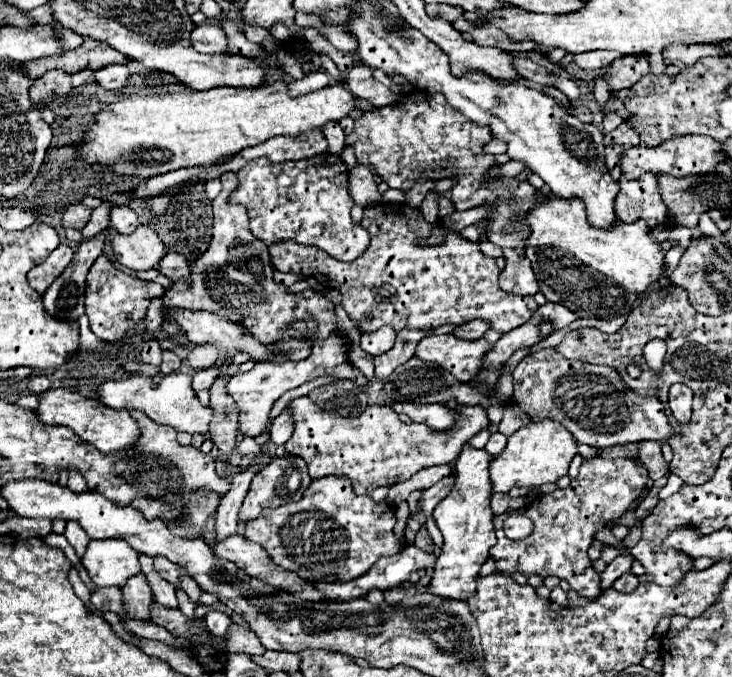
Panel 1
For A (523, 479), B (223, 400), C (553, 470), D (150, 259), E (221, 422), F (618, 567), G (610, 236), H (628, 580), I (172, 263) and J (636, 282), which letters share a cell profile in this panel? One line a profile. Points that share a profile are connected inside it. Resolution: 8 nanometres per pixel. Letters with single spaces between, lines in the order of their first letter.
A C
B E
D
F
G J
H
I

